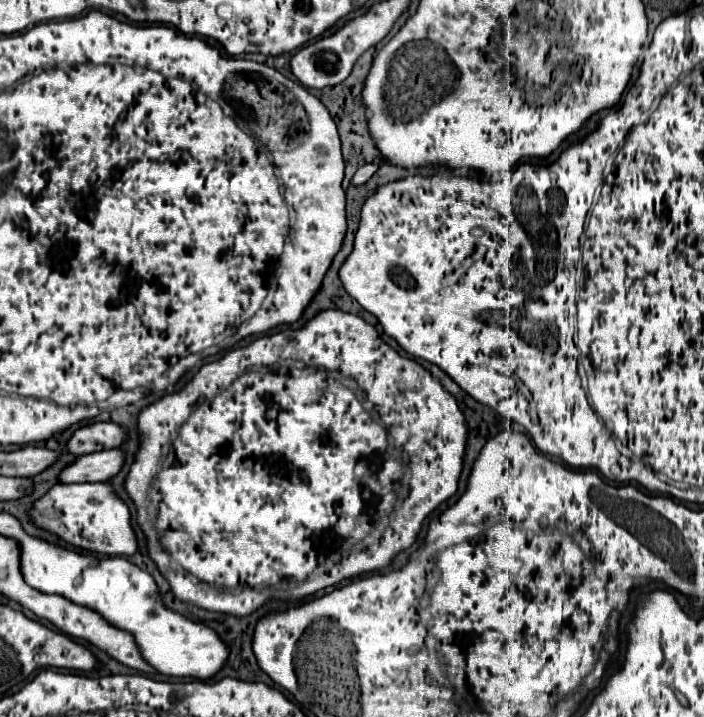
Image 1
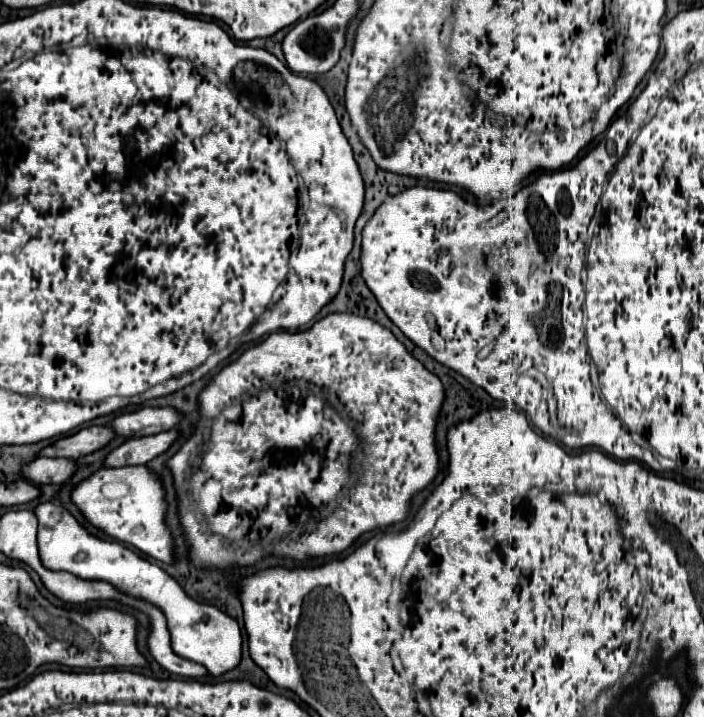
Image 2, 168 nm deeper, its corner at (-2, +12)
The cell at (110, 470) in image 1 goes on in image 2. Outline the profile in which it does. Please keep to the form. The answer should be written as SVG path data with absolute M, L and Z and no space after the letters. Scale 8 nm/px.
M168 430L162 434L154 436L142 436L142 438L130 438L110 450L104 458L106 468L116 468L116 466L136 466L136 464L146 464L154 456L166 452L170 444L176 440L176 432Z

